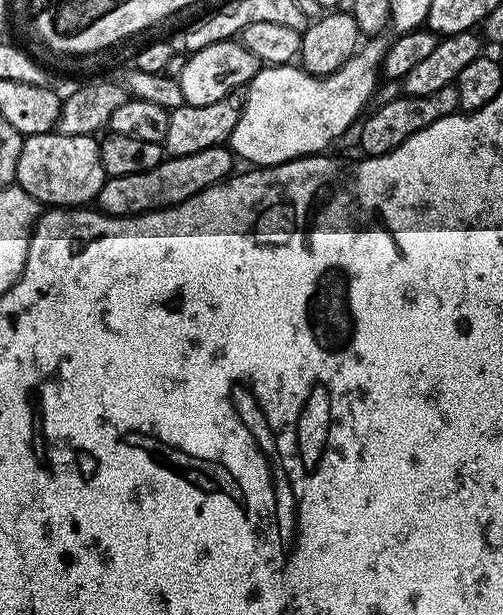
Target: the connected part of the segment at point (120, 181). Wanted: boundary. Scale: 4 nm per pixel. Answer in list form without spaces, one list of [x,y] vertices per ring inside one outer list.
[[[224,145],[206,147],[206,151],[194,151],[194,155],[185,157],[168,157],[158,163],[158,167],[150,167],[150,171],[138,171],[138,175],[108,177],[102,191],[98,191],[95,204],[101,213],[109,213],[111,217],[137,217],[159,209],[169,209],[227,181],[234,173],[232,161],[234,154],[231,148]]]

